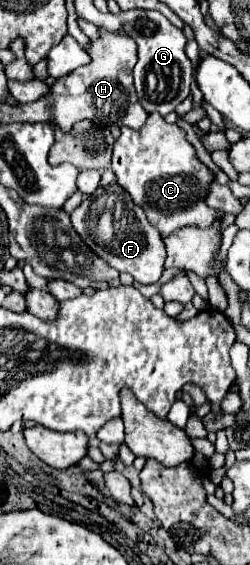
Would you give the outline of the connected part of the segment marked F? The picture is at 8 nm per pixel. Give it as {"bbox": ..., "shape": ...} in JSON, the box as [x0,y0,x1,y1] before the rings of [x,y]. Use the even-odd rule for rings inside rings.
{"bbox":[72,182,164,284],"shape":[[[116,182],[98,188],[92,196],[88,196],[74,212],[72,212],[72,226],[80,234],[80,238],[112,268],[118,272],[128,272],[134,276],[140,284],[154,284],[158,282],[162,270],[164,270],[164,242],[146,220],[146,214],[142,208],[138,208],[130,194],[120,188]],[[110,220],[110,222],[106,222]]]}

